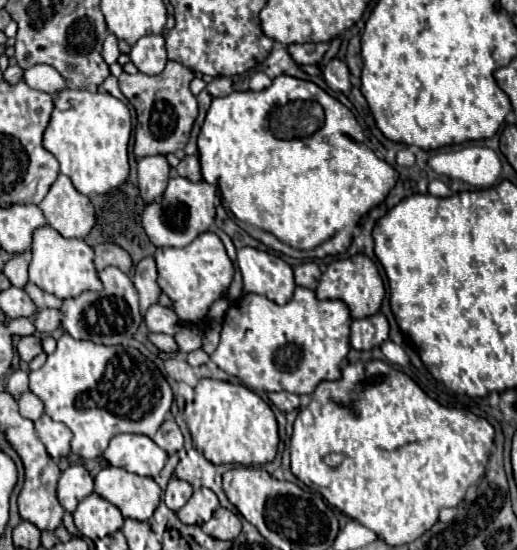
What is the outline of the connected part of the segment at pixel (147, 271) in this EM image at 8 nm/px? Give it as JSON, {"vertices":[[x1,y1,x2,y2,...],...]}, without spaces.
{"vertices":[[152,256,140,260,134,268,134,278,132,278,138,294,140,294,140,308,146,310,148,306,152,306,154,302,158,302,160,296,160,288,156,284,156,268,154,268,154,260]]}

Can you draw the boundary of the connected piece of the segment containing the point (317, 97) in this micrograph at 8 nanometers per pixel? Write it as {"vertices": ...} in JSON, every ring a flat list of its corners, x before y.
{"vertices":[[278,76,270,88,266,90,260,90,260,92,232,92,224,98,214,98,212,104,210,104,210,110,206,114,206,120,200,128,200,134,197,137,197,147,199,154,199,162,202,164,202,178,206,182,215,185,220,190,220,196,222,196,221,204,226,210,234,214,236,218,236,224,248,232,252,238,260,240,262,244,266,244,268,248,284,254,284,256,292,256,292,258,298,258,298,260,306,260,306,252,314,250,316,246,328,242,328,254,342,254,348,250,350,242,352,242,352,232,356,228,356,224,360,222,360,218,370,210,374,208,376,204,380,204,388,192,394,188,396,180,398,180,398,172,386,164,384,160,380,160,366,144,364,144,364,134,362,134,362,128,360,124,356,122,354,114,344,106,340,104,336,98,332,98,330,94,326,94,320,86,312,84,312,82,306,82,306,80,300,80,300,78,292,78,292,76]]}

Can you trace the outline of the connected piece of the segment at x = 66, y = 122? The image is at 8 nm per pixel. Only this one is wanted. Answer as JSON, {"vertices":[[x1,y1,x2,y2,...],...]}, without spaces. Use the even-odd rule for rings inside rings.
{"vertices":[[66,88,54,96,54,112,44,132,44,148,58,158,60,172,70,176,78,192,94,196,106,194,128,180,130,134,132,120,124,102,110,94]]}

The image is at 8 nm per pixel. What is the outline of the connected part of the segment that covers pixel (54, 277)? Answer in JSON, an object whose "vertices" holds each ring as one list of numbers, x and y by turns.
{"vertices":[[42,226,32,234,30,282,40,290,58,298,72,298,86,290,102,290,102,282,94,268,94,250,80,238,62,238,52,226]]}

